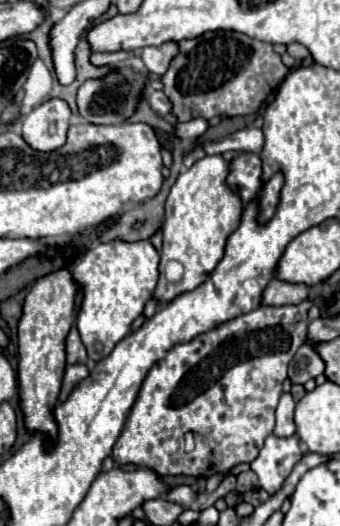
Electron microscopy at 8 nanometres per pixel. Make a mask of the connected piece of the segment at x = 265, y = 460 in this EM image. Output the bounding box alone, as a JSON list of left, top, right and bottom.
[251,433,303,497]

